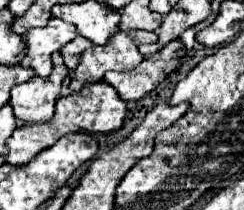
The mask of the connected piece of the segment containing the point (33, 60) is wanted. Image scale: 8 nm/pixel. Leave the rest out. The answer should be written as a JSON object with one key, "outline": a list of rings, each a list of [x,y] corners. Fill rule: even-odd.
{"outline":[[[52,17],[46,27],[36,27],[26,33],[26,57],[22,67],[32,67],[38,77],[48,77],[52,71],[52,53],[60,51],[76,37],[72,23]]]}

